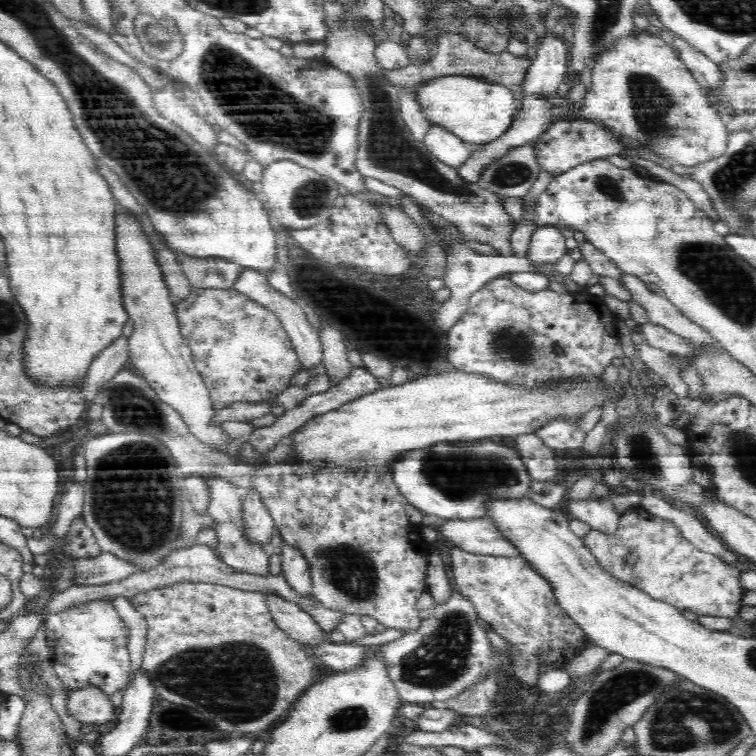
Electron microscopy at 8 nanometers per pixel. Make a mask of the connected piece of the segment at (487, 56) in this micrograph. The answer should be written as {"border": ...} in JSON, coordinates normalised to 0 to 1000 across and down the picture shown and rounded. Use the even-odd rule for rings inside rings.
{"border":[[[593,38],[578,40],[579,45],[579,67],[575,69],[570,81],[563,85],[545,83],[538,90],[530,93],[516,93],[512,95],[512,103],[521,112],[530,118],[550,114],[566,103],[574,101],[593,101],[595,98],[616,99],[620,102],[640,103],[649,110],[659,110],[667,114],[688,114],[688,108],[694,106],[696,98],[705,87],[704,77],[698,74],[680,74],[675,69],[667,67],[657,71],[639,69],[638,66],[624,62],[622,57],[614,54],[614,50],[594,42]]]}

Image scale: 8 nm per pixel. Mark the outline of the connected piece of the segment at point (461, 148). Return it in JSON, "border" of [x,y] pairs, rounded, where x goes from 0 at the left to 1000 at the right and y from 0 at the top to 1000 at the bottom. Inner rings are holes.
{"border":[[[567,167],[558,189],[566,204],[598,224],[608,224],[616,217],[626,200],[619,189],[575,167]]]}

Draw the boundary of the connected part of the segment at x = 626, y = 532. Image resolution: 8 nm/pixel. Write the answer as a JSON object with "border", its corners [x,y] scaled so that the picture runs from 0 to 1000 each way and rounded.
{"border":[[[843,671],[841,673],[831,675],[825,677],[819,685],[819,696],[816,704],[812,708],[796,708],[790,705],[775,706],[770,709],[770,721],[775,724],[775,728],[780,730],[780,734],[786,737],[786,742],[791,745],[794,751],[798,751],[804,759],[807,759],[812,766],[817,766],[820,769],[828,770],[833,772],[839,778],[844,778],[847,782],[852,783],[856,788],[866,791],[872,795],[882,796],[896,804],[897,807],[914,807],[923,813],[922,821],[926,827],[930,827],[934,832],[942,833],[942,831],[937,831],[937,815],[952,815],[958,817],[968,819],[974,812],[976,812],[976,807],[981,802],[981,788],[985,780],[981,779],[979,771],[976,770],[976,762],[980,759],[979,755],[968,751],[968,749],[963,749],[963,746],[952,742],[952,739],[947,738],[947,735],[942,735],[939,733],[933,733],[927,730],[923,725],[919,725],[905,708],[889,694],[889,692],[884,689],[876,688],[876,685],[865,684],[862,680],[857,680],[857,677]]]}

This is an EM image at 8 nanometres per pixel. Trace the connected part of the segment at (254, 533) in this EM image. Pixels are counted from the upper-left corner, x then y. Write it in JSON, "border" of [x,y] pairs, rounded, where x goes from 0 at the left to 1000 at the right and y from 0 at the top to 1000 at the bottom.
{"border":[[[328,651],[320,661],[320,713],[333,724],[356,729],[362,712],[364,692],[347,668],[343,656]]]}

